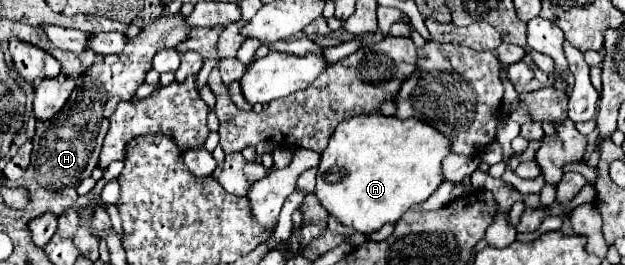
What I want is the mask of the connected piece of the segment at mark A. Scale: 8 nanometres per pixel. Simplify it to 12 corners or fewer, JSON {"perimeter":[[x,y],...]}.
{"perimeter":[[353,116],[315,194],[341,224],[395,224],[445,180],[449,138],[421,120]]}

